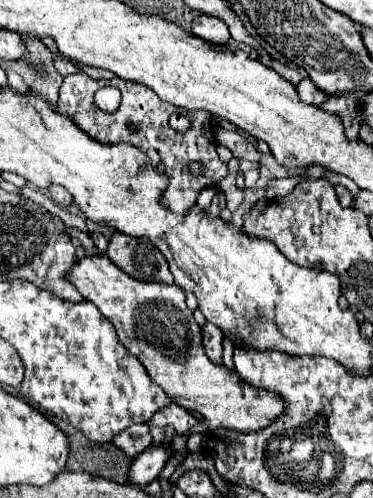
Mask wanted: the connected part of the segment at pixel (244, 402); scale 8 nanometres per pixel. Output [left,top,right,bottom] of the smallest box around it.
[69,255,285,433]

